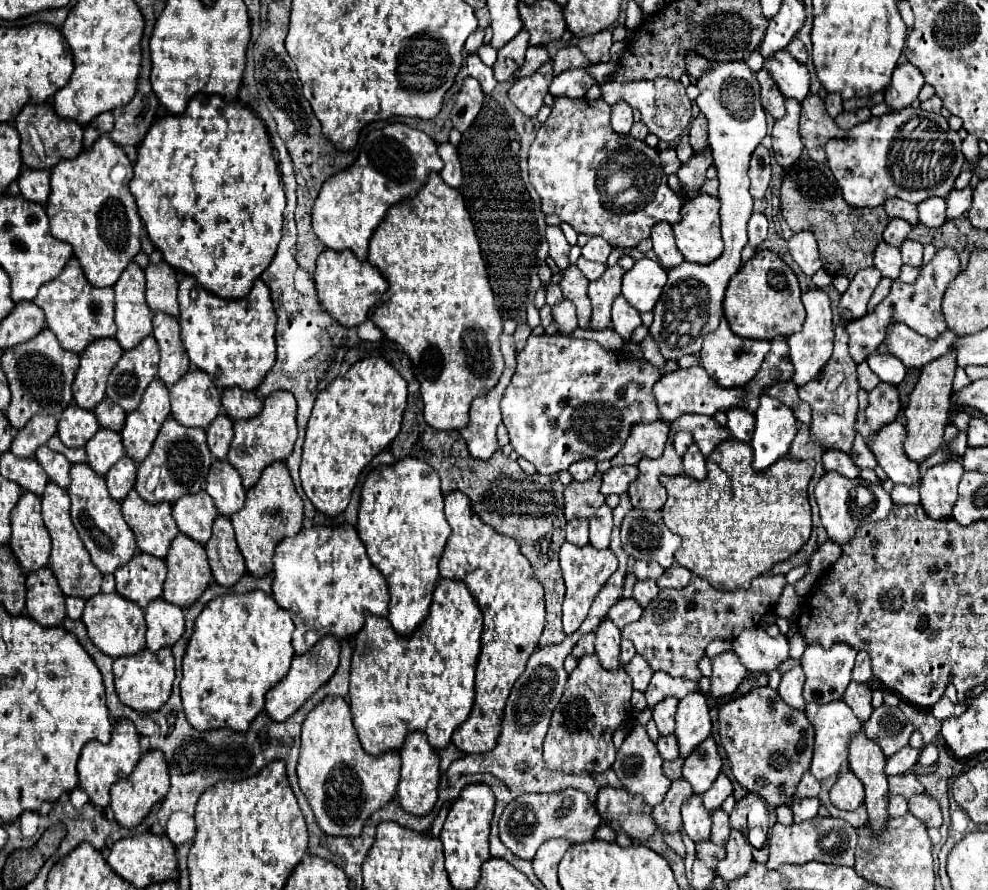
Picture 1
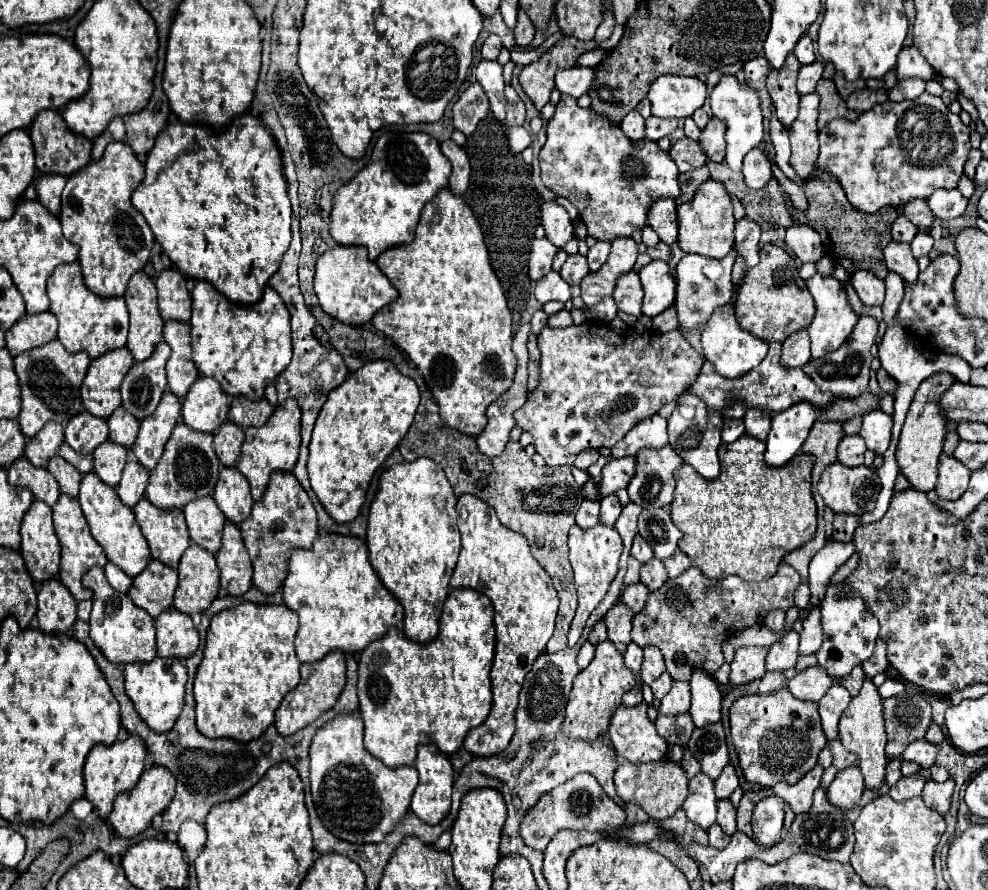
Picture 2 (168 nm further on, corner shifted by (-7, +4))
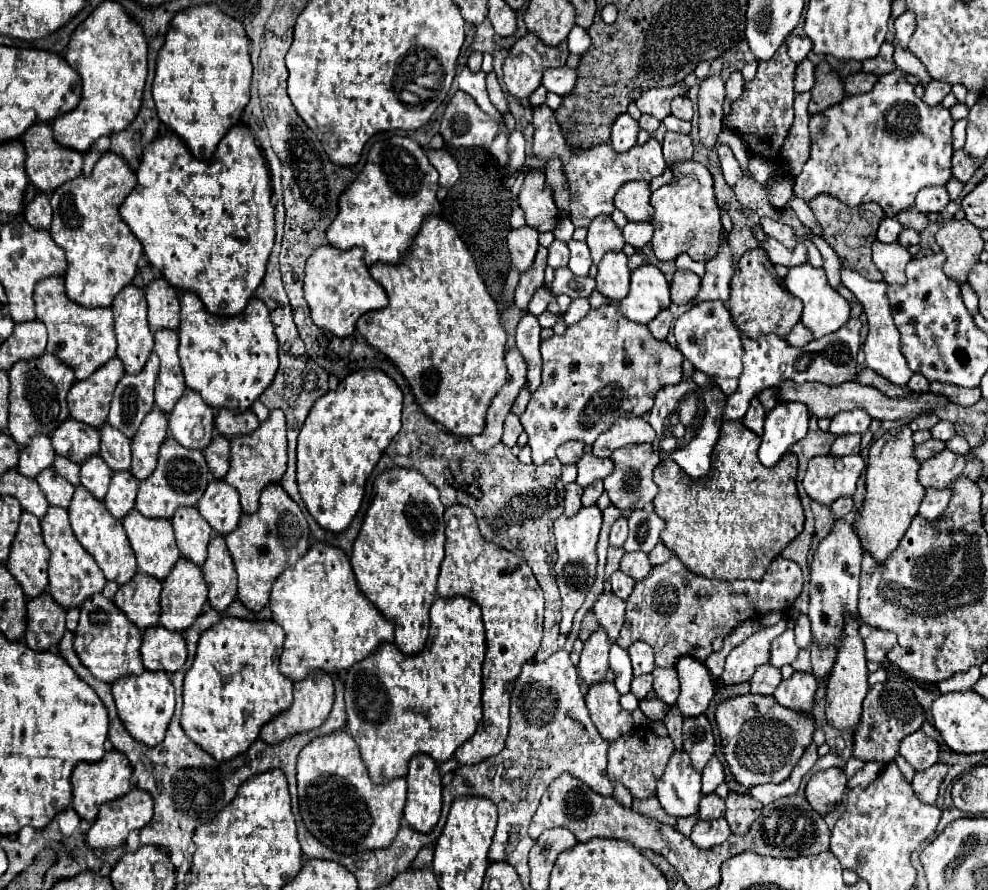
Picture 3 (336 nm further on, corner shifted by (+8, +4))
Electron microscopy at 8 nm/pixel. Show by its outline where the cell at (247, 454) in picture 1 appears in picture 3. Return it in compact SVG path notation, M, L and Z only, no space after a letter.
M275 409L253 433L237 435L231 439L231 461L229 461L229 471L225 475L225 481L239 491L243 513L253 513L259 507L261 489L269 483L281 481L285 467L287 467L285 417L281 409Z

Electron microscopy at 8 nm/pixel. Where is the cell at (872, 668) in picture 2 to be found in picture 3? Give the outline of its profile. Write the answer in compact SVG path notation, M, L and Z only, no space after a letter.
M869 625L859 627L859 635L865 645L865 659L881 663L885 659L885 653L893 647L893 633L881 633L879 629L873 629Z

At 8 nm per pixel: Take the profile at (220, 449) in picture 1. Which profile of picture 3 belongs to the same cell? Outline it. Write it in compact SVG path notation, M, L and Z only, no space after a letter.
M215 435L211 445L207 445L207 449L203 449L205 461L211 469L211 473L215 475L215 479L223 479L227 469L229 469L229 439L223 435Z

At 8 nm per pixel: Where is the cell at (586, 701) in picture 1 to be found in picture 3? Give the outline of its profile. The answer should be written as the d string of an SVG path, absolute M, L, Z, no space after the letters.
M599 627L587 641L581 653L581 663L577 667L579 677L583 679L585 687L593 687L605 681L607 673L607 655L609 655L611 643L605 637L605 631Z

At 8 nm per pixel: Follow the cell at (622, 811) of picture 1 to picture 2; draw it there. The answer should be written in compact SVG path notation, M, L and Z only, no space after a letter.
M620 759L620 765L614 773L614 785L624 803L636 801L656 823L676 813L688 795L688 777L684 775L684 767L670 759L656 761L656 765L632 765L630 761Z

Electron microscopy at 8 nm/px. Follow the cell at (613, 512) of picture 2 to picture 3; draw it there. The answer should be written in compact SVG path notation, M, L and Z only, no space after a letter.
M595 481L593 485L589 485L589 487L583 491L583 497L581 497L583 507L593 507L593 505L597 503L597 499L601 497L601 493L603 493L603 483L601 483L601 481Z

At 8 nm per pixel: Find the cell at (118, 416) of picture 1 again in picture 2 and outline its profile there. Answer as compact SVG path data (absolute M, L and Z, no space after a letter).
M120 407L112 413L112 417L108 417L108 427L110 427L110 441L112 443L132 449L132 445L138 437L138 429L140 429L140 423L136 421L136 417L132 417L130 413L126 413Z

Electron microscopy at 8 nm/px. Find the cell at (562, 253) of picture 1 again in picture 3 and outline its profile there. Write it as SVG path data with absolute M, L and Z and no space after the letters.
M527 171L523 189L519 193L519 207L525 213L529 227L539 233L555 229L559 211L551 199L551 193L545 189L545 175L539 171Z

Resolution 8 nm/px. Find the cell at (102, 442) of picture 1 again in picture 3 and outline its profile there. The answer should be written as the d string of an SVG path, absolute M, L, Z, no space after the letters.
M91 455L81 463L81 485L87 491L91 491L93 497L103 501L109 487L111 473L113 471L109 469L109 465L105 465L105 461L99 455Z

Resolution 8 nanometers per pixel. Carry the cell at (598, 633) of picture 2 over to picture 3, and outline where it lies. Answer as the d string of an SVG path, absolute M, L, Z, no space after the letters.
M589 611L589 613L583 617L581 631L579 631L579 639L581 639L581 641L587 641L587 639L589 639L589 635L591 635L591 633L595 633L597 629L599 629L599 623L597 623L597 619L593 617L593 613Z

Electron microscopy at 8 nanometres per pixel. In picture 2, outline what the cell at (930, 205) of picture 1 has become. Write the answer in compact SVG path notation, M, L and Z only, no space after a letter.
M938 189L932 193L932 197L928 197L928 205L930 205L934 217L954 219L954 217L960 217L960 213L964 213L968 199L958 189L952 189L952 191Z

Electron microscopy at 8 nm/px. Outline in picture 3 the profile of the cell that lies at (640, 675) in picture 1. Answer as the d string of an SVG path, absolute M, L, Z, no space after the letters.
M643 641L633 643L627 651L631 655L631 663L633 663L635 677L645 675L645 673L651 673L655 669L655 665L653 665L653 651Z

